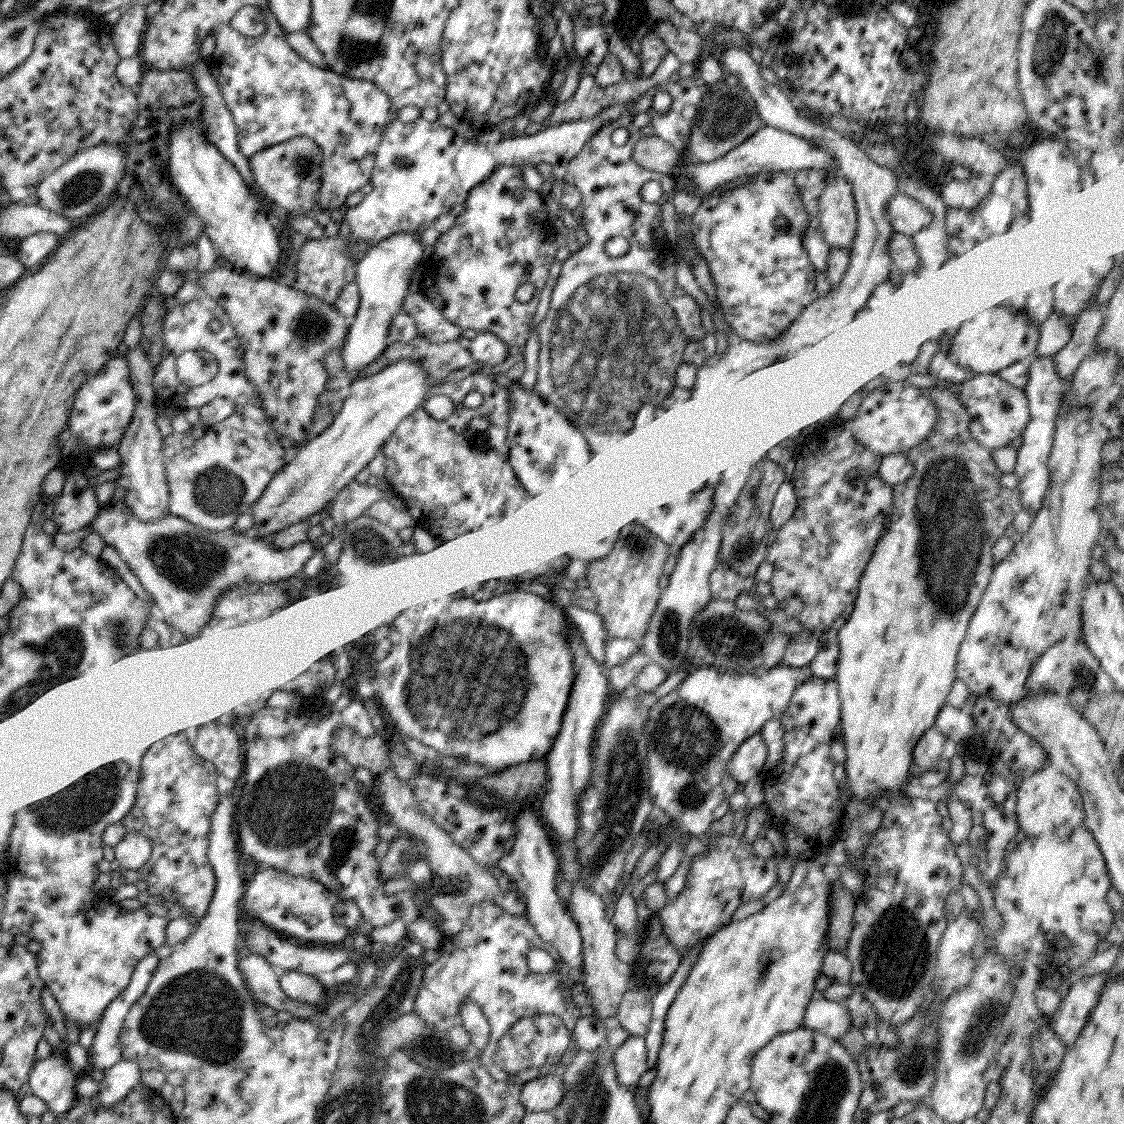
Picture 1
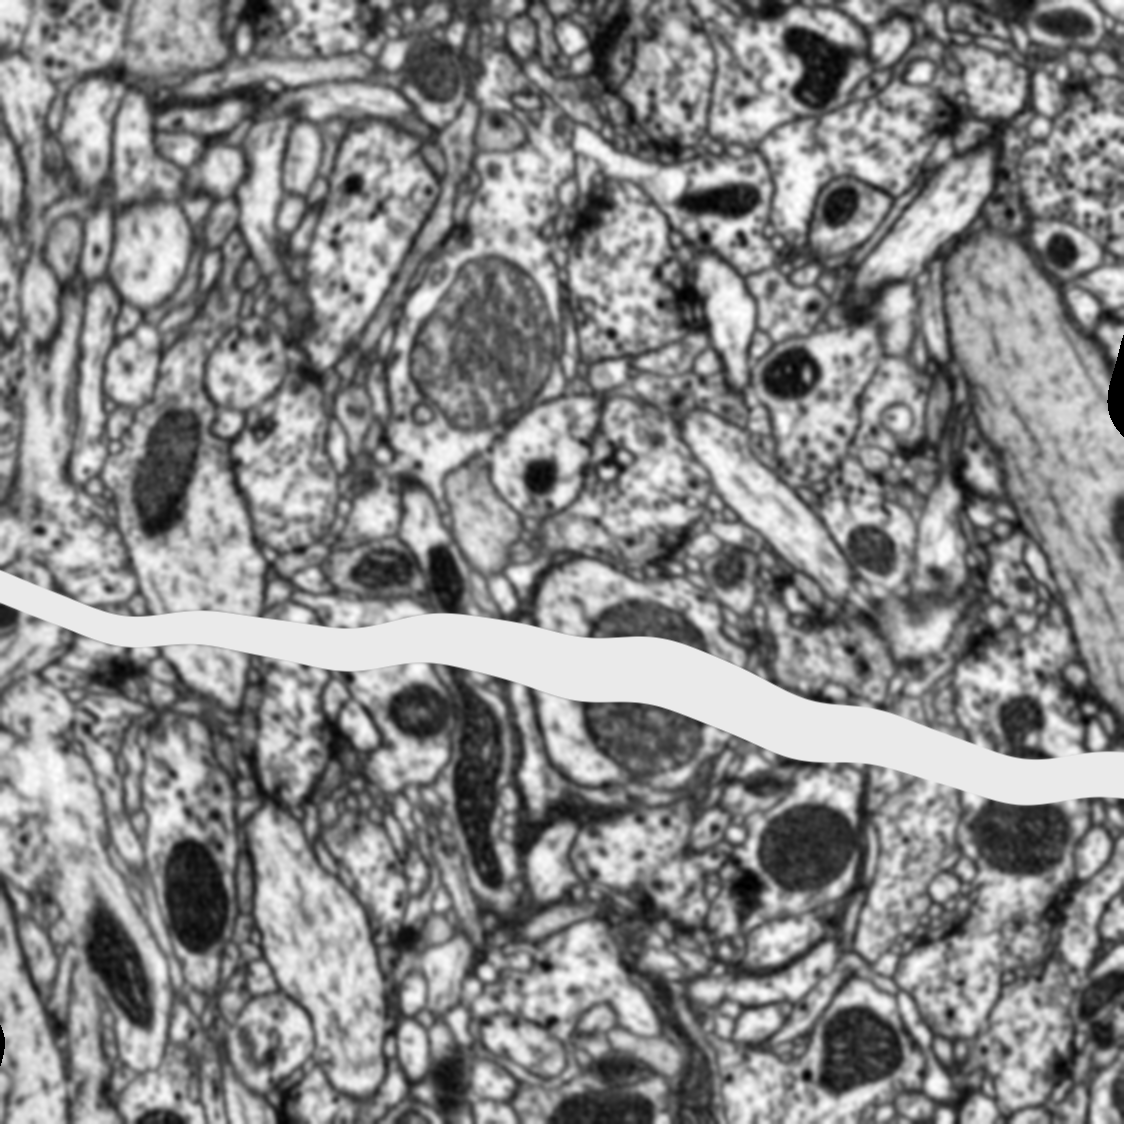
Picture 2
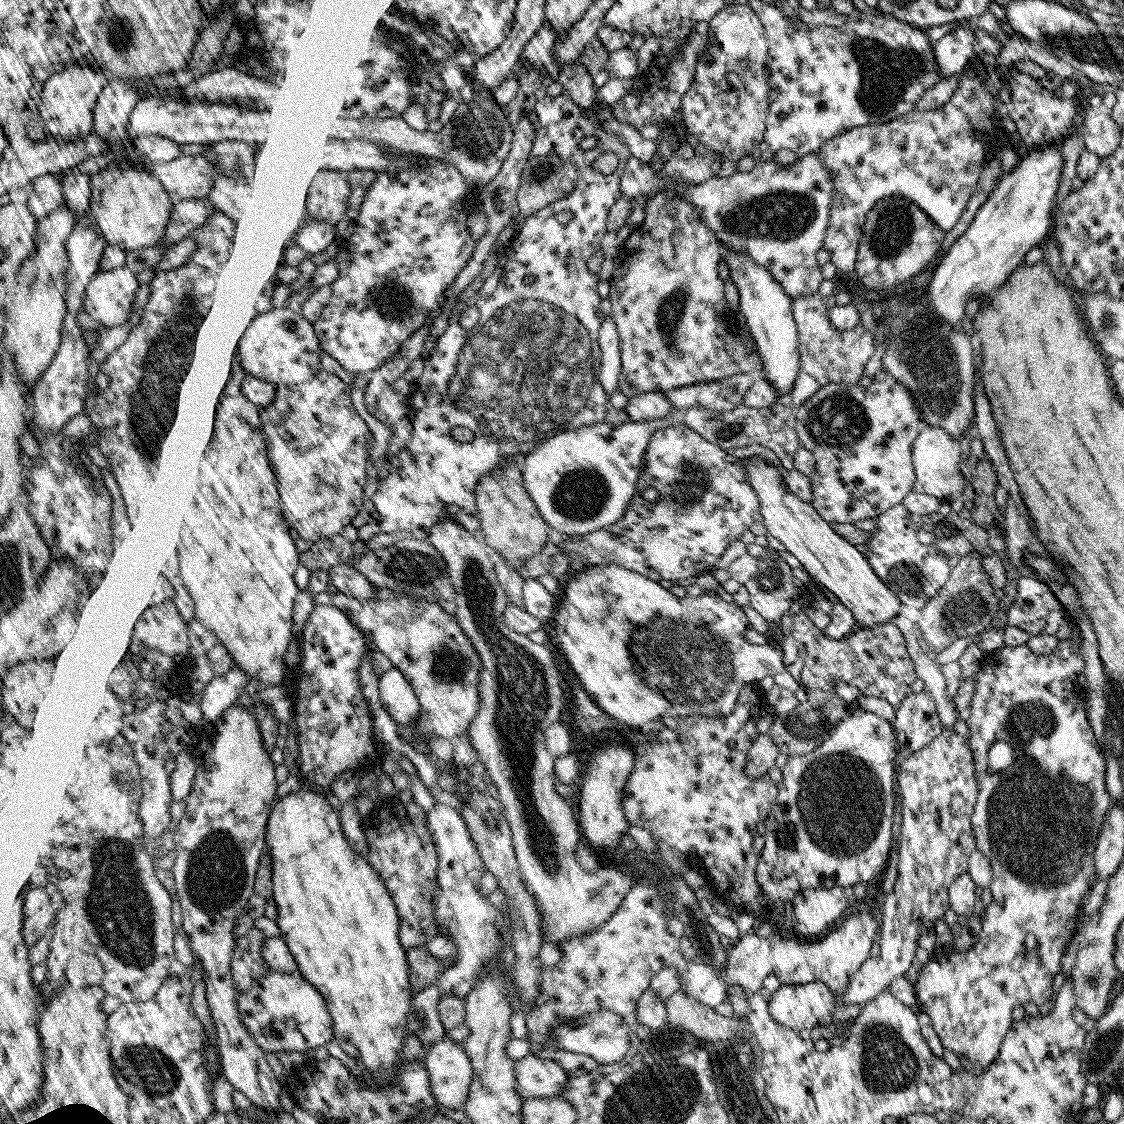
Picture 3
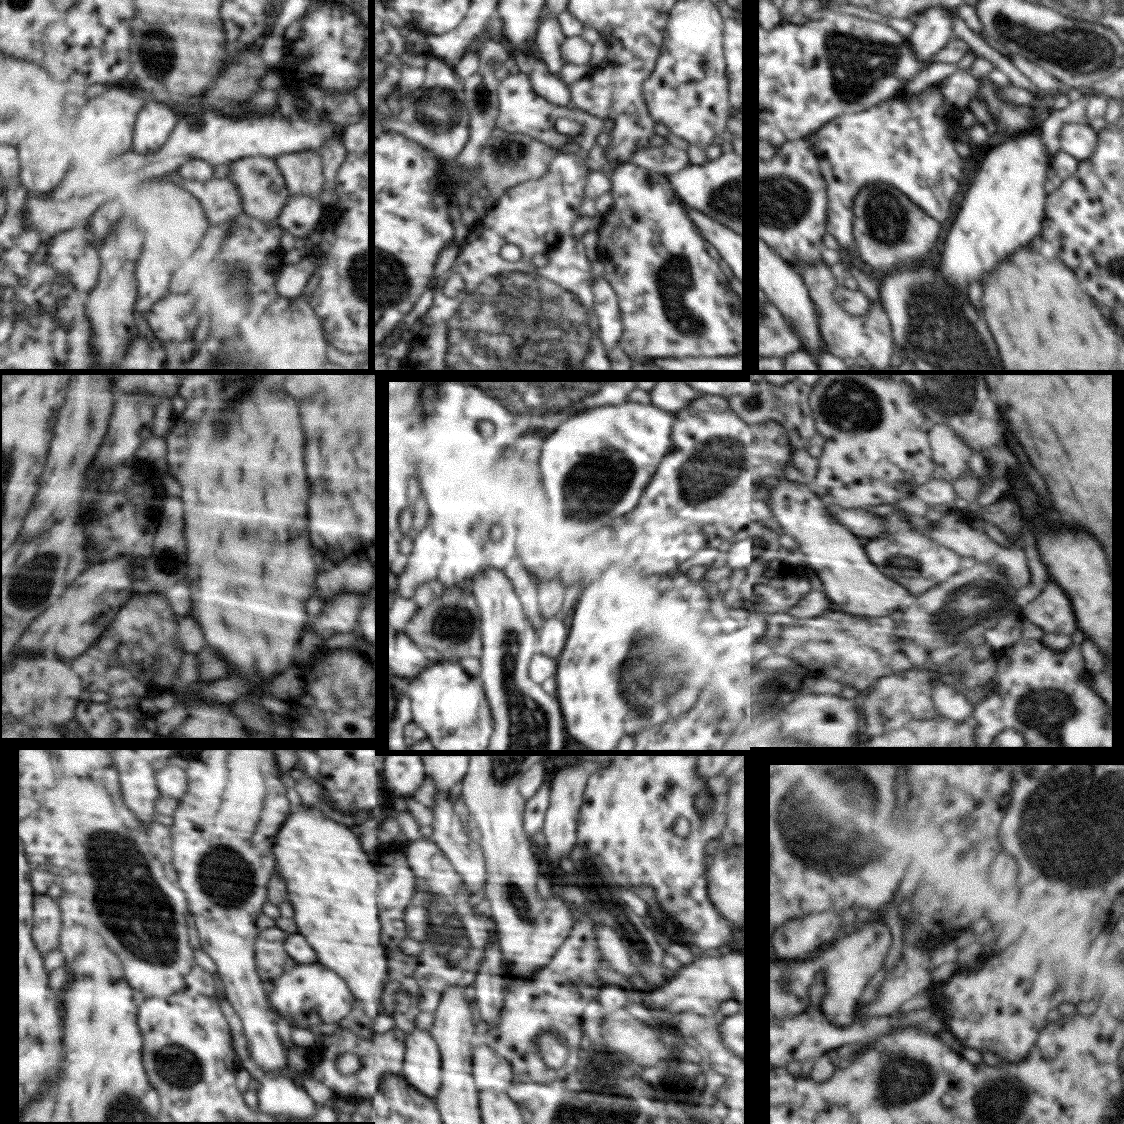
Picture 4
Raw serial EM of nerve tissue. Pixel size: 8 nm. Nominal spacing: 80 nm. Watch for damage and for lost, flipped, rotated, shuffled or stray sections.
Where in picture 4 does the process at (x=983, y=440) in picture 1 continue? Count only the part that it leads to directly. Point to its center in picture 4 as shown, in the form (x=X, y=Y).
(x=174, y=318)

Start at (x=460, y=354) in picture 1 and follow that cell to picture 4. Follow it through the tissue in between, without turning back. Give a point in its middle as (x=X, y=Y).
(x=788, y=406)

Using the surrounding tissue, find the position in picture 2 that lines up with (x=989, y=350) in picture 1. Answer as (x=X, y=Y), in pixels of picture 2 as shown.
(x=154, y=287)

